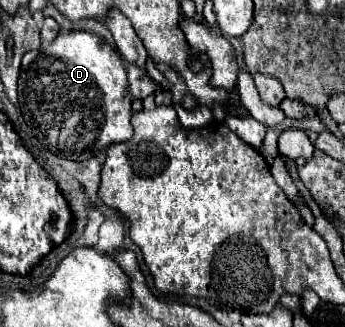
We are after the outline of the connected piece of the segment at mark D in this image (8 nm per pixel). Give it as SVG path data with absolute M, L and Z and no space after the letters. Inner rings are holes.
M90 32L58 34L52 44L30 50L22 58L18 100L24 122L52 154L84 162L110 144L132 138L130 88L122 56Z

